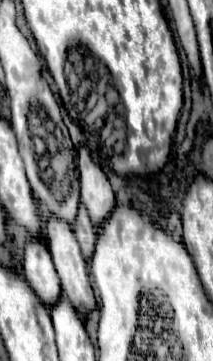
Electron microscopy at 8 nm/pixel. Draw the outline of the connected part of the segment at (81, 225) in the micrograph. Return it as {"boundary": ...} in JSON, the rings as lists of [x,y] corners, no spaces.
{"boundary":[[[79,206],[79,214],[77,214],[77,220],[73,224],[73,232],[79,240],[81,254],[85,258],[91,258],[93,246],[95,246],[95,240],[97,240],[97,232],[95,232],[95,226],[89,222],[89,214],[87,214],[85,206]]]}

